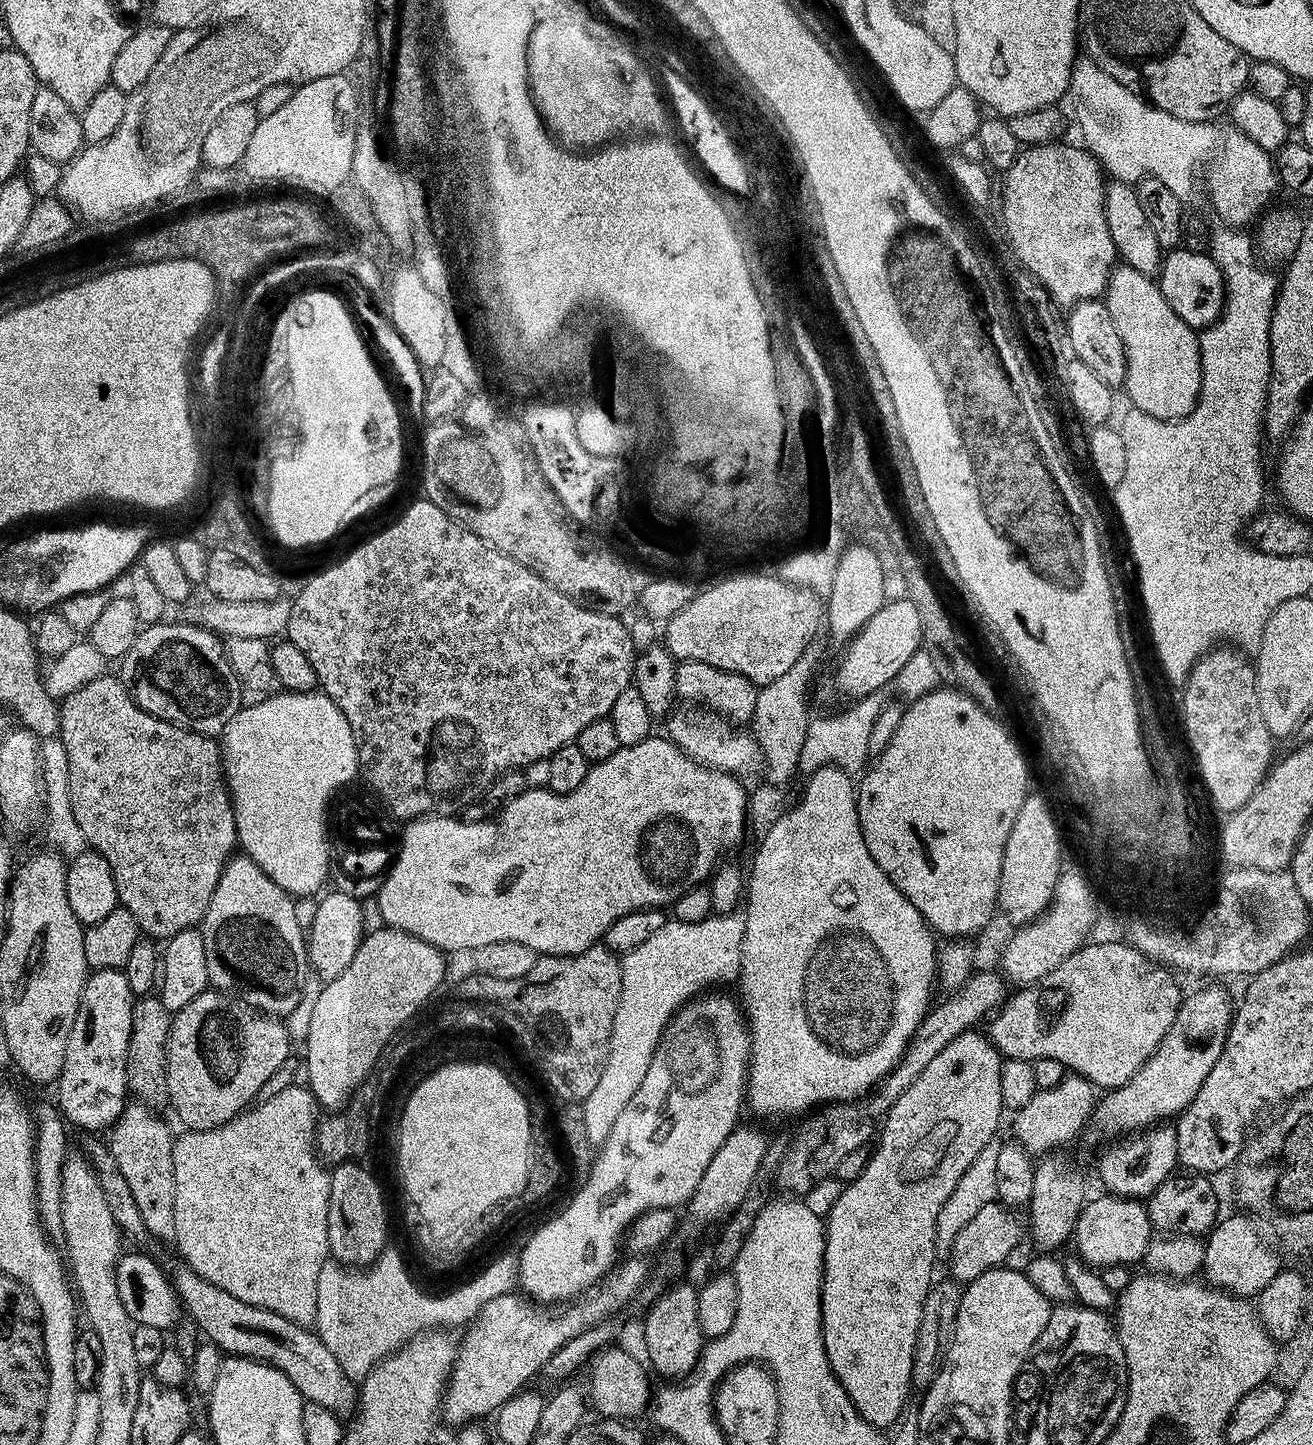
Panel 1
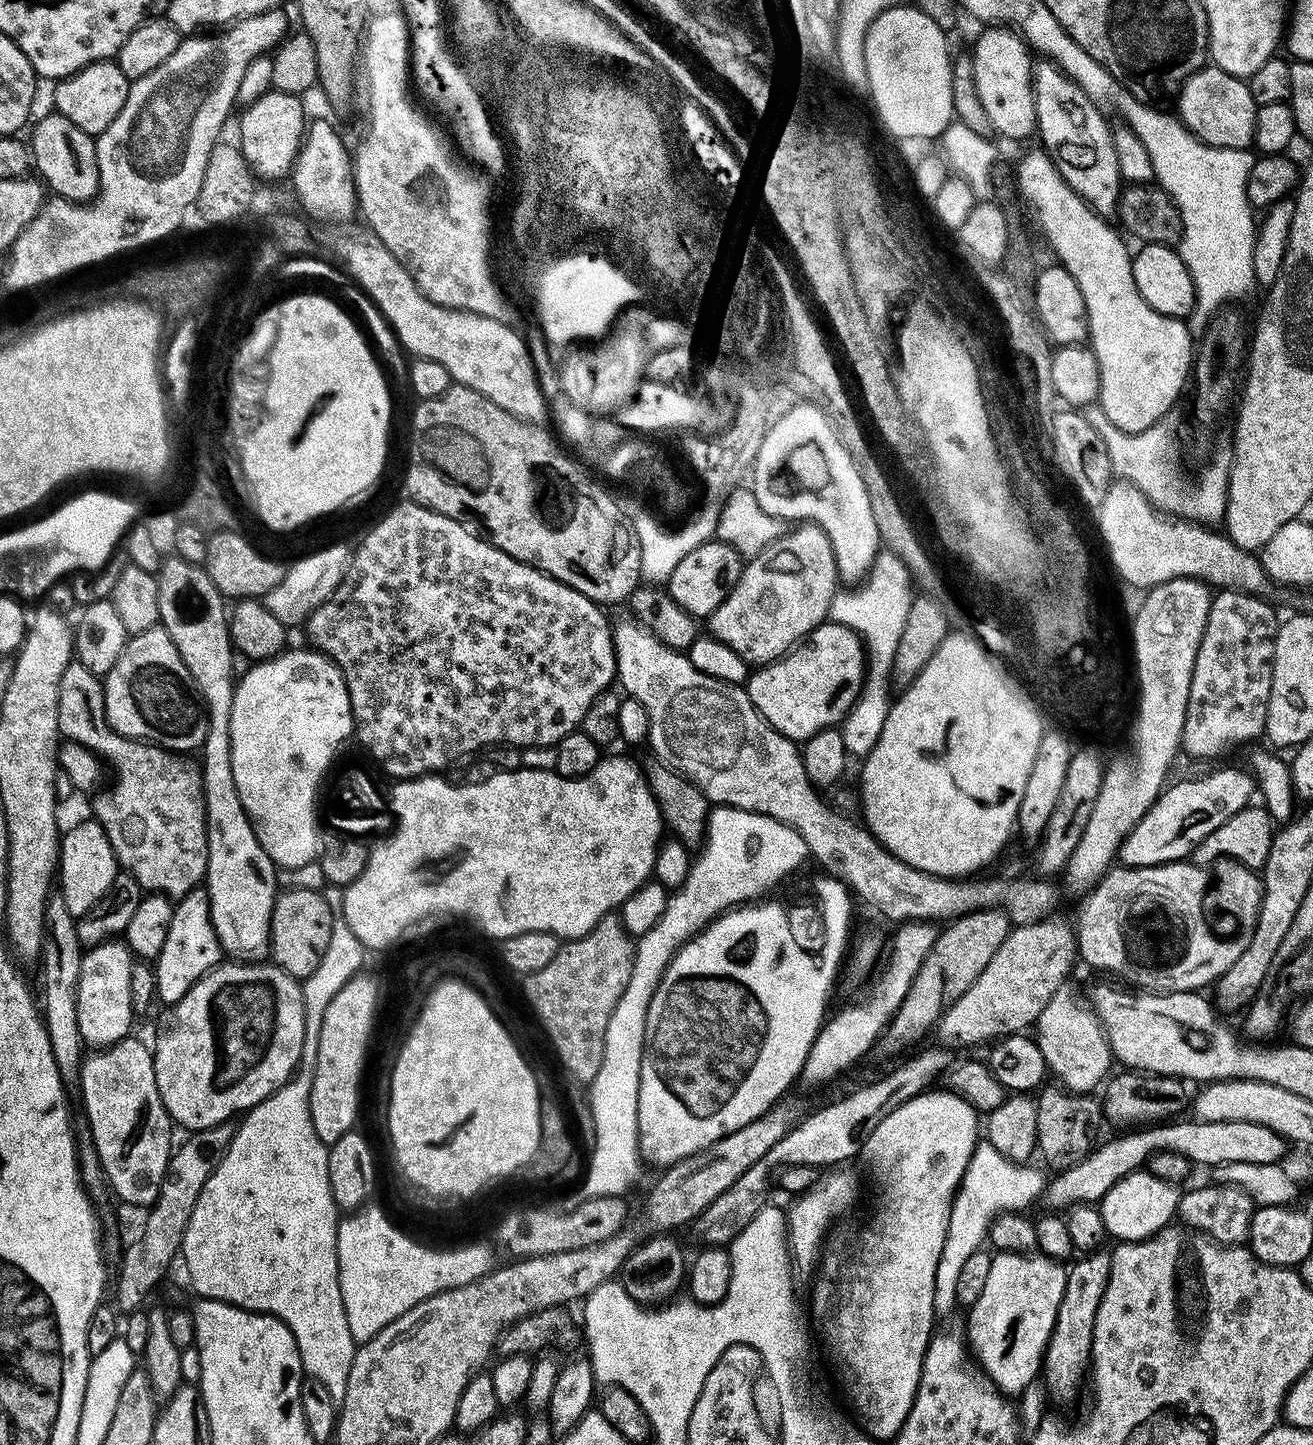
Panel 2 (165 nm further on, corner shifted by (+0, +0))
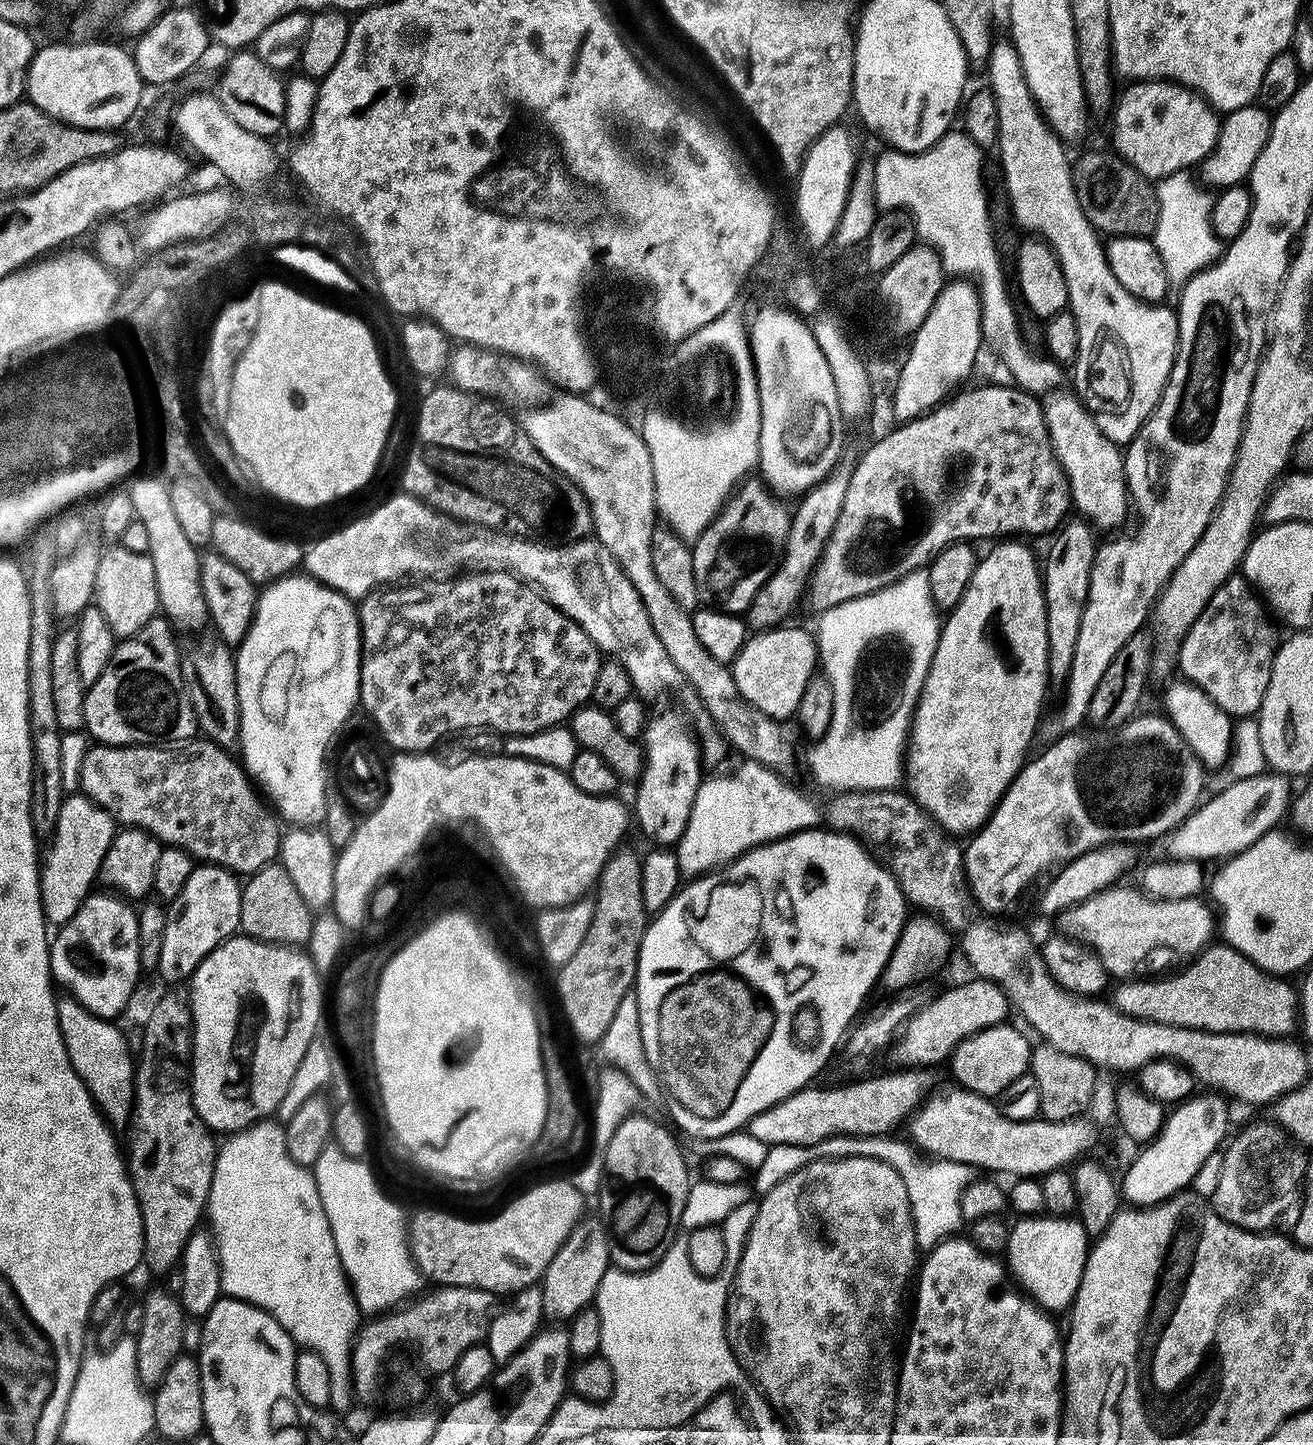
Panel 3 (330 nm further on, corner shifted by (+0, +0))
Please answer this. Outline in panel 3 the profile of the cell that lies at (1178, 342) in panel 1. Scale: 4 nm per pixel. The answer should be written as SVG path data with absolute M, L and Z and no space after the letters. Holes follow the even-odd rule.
M997 39L992 45L992 53L988 59L986 69L988 75L987 87L992 93L996 109L998 110L998 149L1000 148L1000 164L1004 167L1004 184L1008 187L1008 196L1012 199L1012 212L1016 215L1016 220L1024 228L1029 228L1029 233L1035 234L1044 243L1049 244L1055 252L1058 262L1062 266L1062 274L1066 278L1066 290L1068 291L1068 308L1073 318L1076 320L1076 329L1078 330L1078 346L1076 347L1076 358L1070 368L1070 380L1076 383L1074 387L1075 395L1079 396L1084 407L1092 413L1093 417L1099 421L1101 432L1117 446L1127 445L1128 441L1136 437L1136 432L1144 421L1156 408L1156 404L1160 401L1160 396L1164 393L1164 387L1168 381L1168 375L1172 369L1172 363L1176 361L1176 343L1178 342L1178 322L1176 321L1176 312L1173 309L1164 308L1160 304L1150 304L1138 298L1134 298L1134 294L1130 294L1130 290L1126 290L1126 286L1122 286L1122 282L1118 282L1118 278L1114 278L1114 270L1110 270L1108 265L1108 253L1105 245L1102 243L1101 233L1098 232L1083 213L1082 206L1079 205L1078 194L1075 193L1074 182L1072 181L1072 164L1070 156L1064 153L1065 145L1059 136L1053 132L1052 127L1048 125L1044 119L1044 113L1040 107L1036 105L1036 99L1032 97L1030 87L1026 84L1026 77L1022 70L1022 62L1019 61L1018 50L1015 49L1011 39Z

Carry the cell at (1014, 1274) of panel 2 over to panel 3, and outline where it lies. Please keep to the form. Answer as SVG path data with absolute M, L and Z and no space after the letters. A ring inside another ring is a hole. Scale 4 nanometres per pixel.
M1028 1214L1016 1225L1012 1224L1008 1234L1008 1244L1006 1247L1006 1268L1017 1280L1015 1283L1027 1295L1031 1296L1041 1308L1048 1309L1053 1314L1059 1314L1060 1311L1067 1309L1076 1296L1078 1286L1082 1282L1082 1270L1088 1261L1088 1249L1090 1247L1090 1237L1082 1226L1079 1218L1073 1218L1071 1215L1056 1216L1053 1214Z

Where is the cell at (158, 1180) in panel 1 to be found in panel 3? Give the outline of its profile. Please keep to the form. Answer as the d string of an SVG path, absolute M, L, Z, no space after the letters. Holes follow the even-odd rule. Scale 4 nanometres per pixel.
M67 994L61 995L56 1001L56 1013L58 1014L58 1026L62 1034L62 1042L66 1046L66 1054L70 1058L70 1062L74 1066L74 1070L78 1074L78 1078L82 1078L82 1082L86 1086L86 1090L92 1096L93 1102L99 1108L101 1116L108 1121L109 1125L116 1124L127 1125L134 1116L134 1097L136 1094L136 1065L134 1063L134 1052L128 1049L128 1040L115 1027L113 1021L103 1020L94 1014L90 1014L90 1010L86 1010L86 1006L82 1006Z

